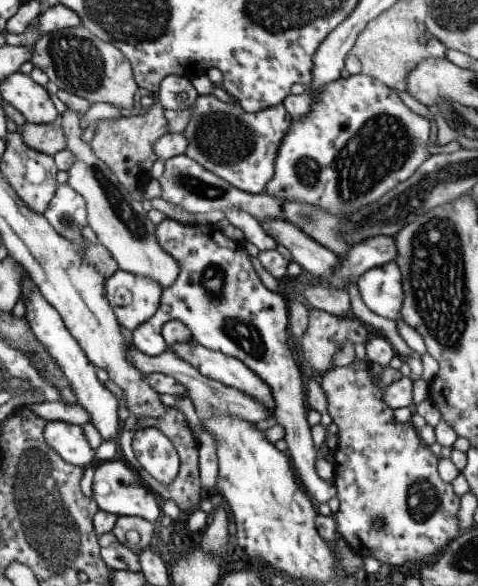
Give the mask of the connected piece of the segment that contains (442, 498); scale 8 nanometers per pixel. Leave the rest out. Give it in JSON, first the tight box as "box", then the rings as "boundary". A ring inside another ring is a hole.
{"box":[320,359,461,569],"boundary":[[[354,359],[348,366],[328,368],[320,377],[320,388],[326,396],[326,411],[332,424],[338,430],[338,441],[333,453],[332,482],[338,509],[332,515],[338,535],[348,543],[352,553],[358,556],[370,556],[380,563],[396,569],[405,561],[423,561],[438,553],[451,539],[461,535],[458,528],[459,497],[453,492],[449,483],[442,482],[438,476],[437,459],[418,437],[417,429],[407,423],[394,420],[393,411],[382,403],[382,390],[401,379],[399,370],[386,365],[378,374],[378,385],[370,379],[370,361]],[[374,520],[384,520],[382,529],[374,529]]]}

